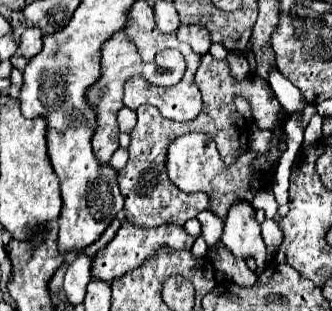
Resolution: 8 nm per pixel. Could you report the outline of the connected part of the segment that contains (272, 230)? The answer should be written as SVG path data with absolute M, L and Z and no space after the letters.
M266 219L261 224L261 235L267 251L270 254L274 254L283 241L283 233L278 227L277 221L275 219Z

